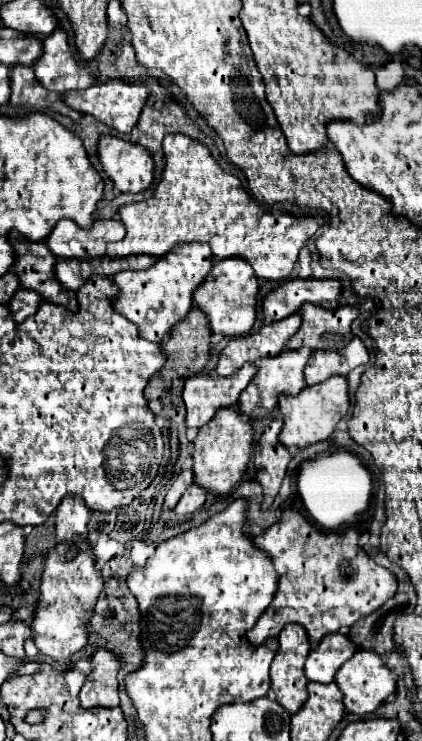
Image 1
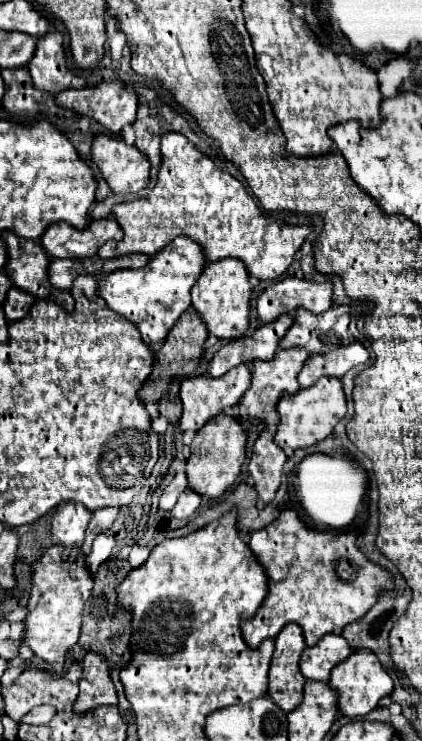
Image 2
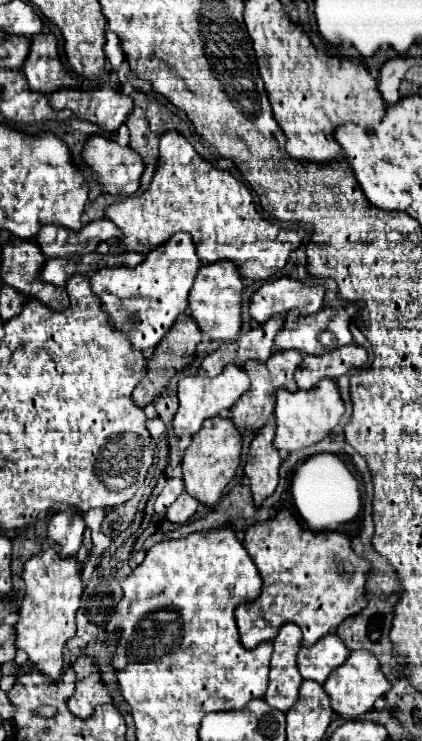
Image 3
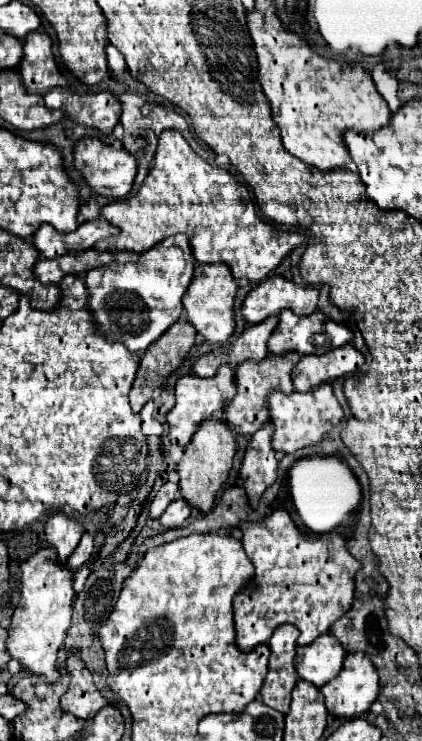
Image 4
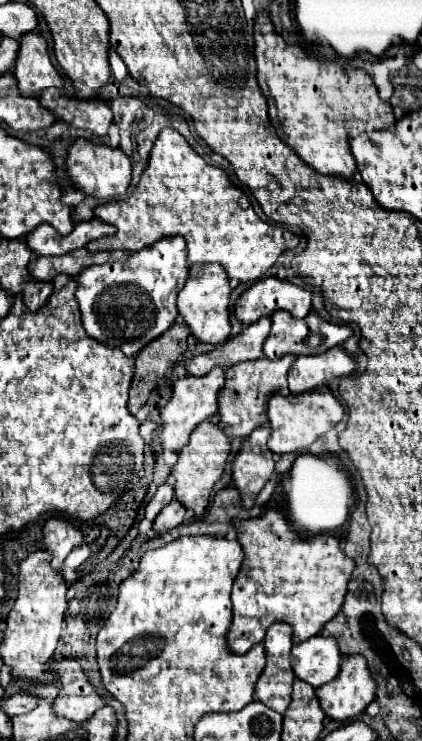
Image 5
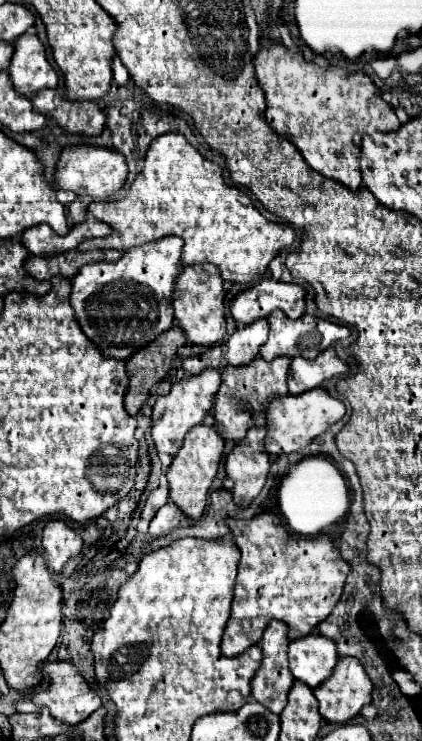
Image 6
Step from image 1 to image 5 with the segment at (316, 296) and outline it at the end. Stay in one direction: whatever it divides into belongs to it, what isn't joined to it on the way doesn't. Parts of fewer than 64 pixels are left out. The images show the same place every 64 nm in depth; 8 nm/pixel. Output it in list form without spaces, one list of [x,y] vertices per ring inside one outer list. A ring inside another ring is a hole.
[[[264,278],[264,282],[256,282],[240,296],[236,318],[252,324],[264,316],[272,316],[276,310],[288,310],[292,316],[304,318],[312,310],[312,292],[288,280]]]

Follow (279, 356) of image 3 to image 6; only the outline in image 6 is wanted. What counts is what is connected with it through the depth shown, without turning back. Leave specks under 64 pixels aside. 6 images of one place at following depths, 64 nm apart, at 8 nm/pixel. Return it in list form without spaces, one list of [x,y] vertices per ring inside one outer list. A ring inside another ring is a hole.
[[[256,358],[246,366],[226,366],[222,370],[222,384],[214,398],[214,418],[216,418],[214,428],[220,432],[224,440],[240,442],[246,436],[246,432],[254,424],[258,424],[260,416],[264,416],[268,404],[274,398],[288,394],[286,376],[290,362],[292,362],[290,358],[276,358],[272,362]]]

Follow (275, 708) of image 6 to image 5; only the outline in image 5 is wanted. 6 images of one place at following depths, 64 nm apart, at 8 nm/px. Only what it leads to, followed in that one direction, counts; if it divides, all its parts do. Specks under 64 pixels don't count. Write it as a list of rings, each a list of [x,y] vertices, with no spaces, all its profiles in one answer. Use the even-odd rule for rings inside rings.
[[[282,622],[272,624],[268,628],[264,646],[266,646],[266,668],[256,684],[256,698],[282,714],[290,706],[294,682],[294,672],[290,666],[292,626]]]

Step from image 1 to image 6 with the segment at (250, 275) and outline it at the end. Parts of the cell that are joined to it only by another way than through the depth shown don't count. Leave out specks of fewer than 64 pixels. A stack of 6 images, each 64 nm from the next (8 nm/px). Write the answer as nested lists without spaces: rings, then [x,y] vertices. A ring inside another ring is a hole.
[[[212,264],[186,266],[178,276],[174,290],[174,314],[178,326],[194,344],[218,344],[226,334],[226,314],[224,314],[224,280]]]

